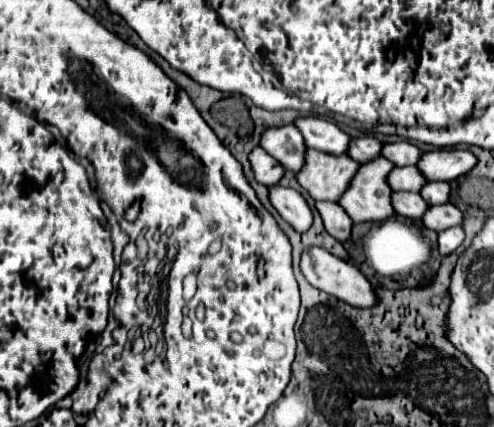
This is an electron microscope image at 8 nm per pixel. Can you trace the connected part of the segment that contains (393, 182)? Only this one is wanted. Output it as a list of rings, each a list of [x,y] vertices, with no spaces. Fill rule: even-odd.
[[[393,167],[387,175],[387,185],[391,187],[391,191],[419,191],[423,183],[427,181],[423,179],[423,175],[419,175],[417,167]]]

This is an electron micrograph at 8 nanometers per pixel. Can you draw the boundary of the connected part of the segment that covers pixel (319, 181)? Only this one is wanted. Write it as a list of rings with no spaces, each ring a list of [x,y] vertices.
[[[307,149],[305,163],[295,177],[313,201],[337,201],[339,195],[343,195],[347,189],[351,175],[355,175],[355,169],[359,169],[359,163],[355,163],[345,153],[329,155],[323,151]]]

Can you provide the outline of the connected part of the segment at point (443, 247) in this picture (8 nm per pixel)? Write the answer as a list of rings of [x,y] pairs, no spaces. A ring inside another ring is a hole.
[[[449,227],[449,229],[441,231],[437,235],[439,253],[441,255],[449,255],[451,251],[455,251],[463,243],[463,239],[465,239],[465,235],[463,235],[463,229],[461,227]]]

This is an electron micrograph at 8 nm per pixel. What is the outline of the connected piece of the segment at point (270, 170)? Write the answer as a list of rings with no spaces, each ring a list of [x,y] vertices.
[[[255,147],[251,151],[249,159],[251,159],[251,169],[253,169],[257,183],[271,187],[271,185],[279,183],[279,179],[283,177],[281,163],[275,163],[275,159],[271,159],[271,155],[267,155],[261,147]]]

